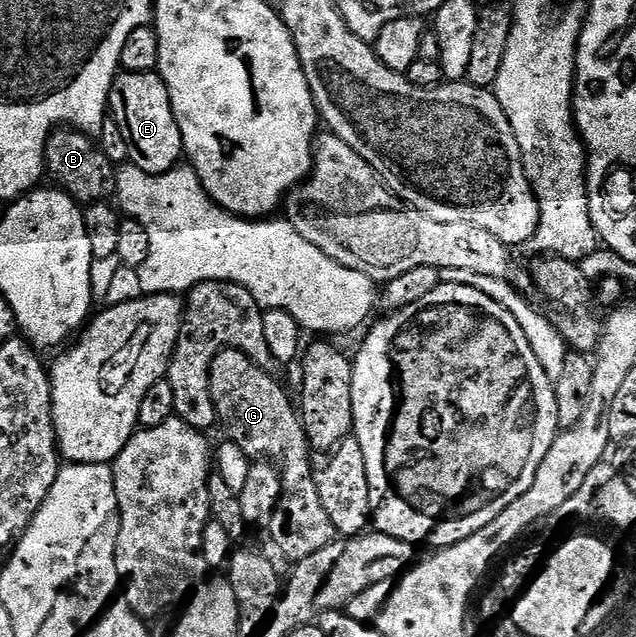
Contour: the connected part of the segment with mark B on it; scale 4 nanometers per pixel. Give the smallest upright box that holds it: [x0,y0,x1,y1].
[43,129,119,205]

